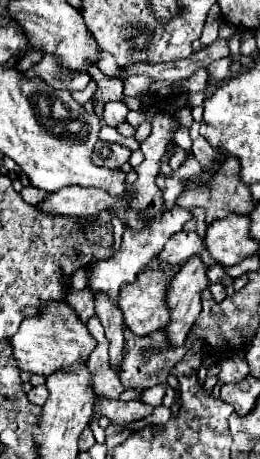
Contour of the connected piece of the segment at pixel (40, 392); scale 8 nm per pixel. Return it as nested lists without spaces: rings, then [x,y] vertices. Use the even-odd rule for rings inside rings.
[[[44,384],[33,386],[33,388],[31,388],[31,392],[29,392],[27,396],[29,396],[29,400],[31,400],[33,404],[43,406],[43,404],[45,404],[45,400],[47,400],[47,394],[49,394],[49,392],[47,392],[47,386]]]

